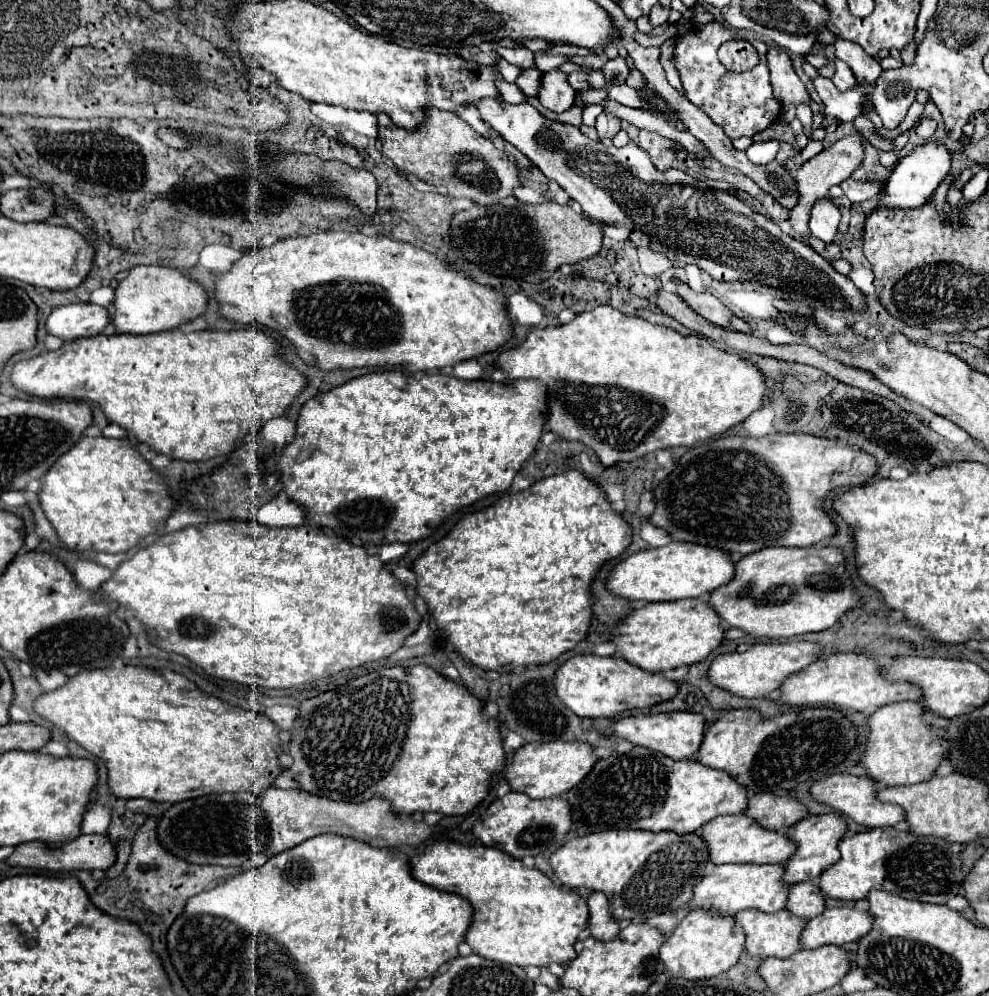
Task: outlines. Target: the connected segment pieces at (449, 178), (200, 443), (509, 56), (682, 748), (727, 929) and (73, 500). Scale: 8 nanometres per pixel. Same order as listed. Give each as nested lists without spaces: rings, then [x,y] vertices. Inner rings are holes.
[[[427,110],[427,122],[417,132],[395,126],[387,114],[377,114],[377,120],[383,156],[403,174],[443,188],[451,198],[467,198],[477,206],[493,206],[513,198],[513,190],[521,186],[519,170],[509,162],[507,154],[491,140],[479,136],[453,112]]]
[[[257,328],[231,332],[189,332],[167,330],[145,336],[99,334],[65,342],[59,350],[43,352],[13,366],[11,382],[15,388],[39,396],[95,402],[109,422],[127,430],[129,438],[147,444],[157,454],[173,460],[209,460],[233,450],[235,440],[255,432],[263,422],[283,416],[289,404],[307,386],[301,372],[287,366],[277,356],[277,342]]]
[[[491,42],[491,46],[493,46],[493,50],[497,50],[509,64],[515,64],[515,66],[519,66],[519,68],[537,68],[535,66],[535,58],[533,58],[533,52],[531,50],[527,50],[527,48],[513,48],[513,50],[509,50],[509,48],[501,48],[497,42]]]
[[[667,712],[667,714],[619,716],[619,718],[613,718],[611,730],[617,738],[623,738],[635,746],[651,748],[655,752],[661,752],[663,756],[673,758],[673,760],[685,760],[685,758],[695,758],[699,744],[703,740],[703,726],[705,726],[705,718],[701,714]]]
[[[687,914],[681,920],[681,924],[663,942],[663,946],[659,948],[659,956],[669,976],[685,978],[685,980],[703,980],[703,978],[713,978],[727,972],[737,962],[741,950],[743,950],[743,930],[735,926],[733,918],[707,918],[707,914]]]
[[[81,438],[73,444],[67,454],[57,458],[43,476],[43,486],[39,492],[39,504],[55,528],[59,540],[77,552],[127,552],[129,548],[139,544],[139,538],[153,534],[155,524],[167,520],[175,502],[167,494],[167,486],[163,478],[141,458],[141,454],[131,446],[129,440],[115,438]]]

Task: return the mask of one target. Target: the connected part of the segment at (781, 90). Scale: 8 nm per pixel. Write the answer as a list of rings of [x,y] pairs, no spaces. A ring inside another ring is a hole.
[[[773,46],[767,52],[767,60],[769,60],[769,70],[771,70],[771,86],[773,86],[773,94],[777,102],[783,106],[787,104],[811,106],[809,92],[805,90],[803,82],[795,74],[789,54],[783,48]]]

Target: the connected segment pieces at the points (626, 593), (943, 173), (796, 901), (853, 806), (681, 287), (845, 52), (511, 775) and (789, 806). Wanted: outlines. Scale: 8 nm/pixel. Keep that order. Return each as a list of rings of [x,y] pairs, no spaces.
[[[671,542],[661,548],[649,548],[631,554],[617,562],[607,580],[605,588],[629,602],[663,602],[681,598],[701,598],[711,594],[715,588],[727,584],[735,574],[733,558],[723,550],[711,550],[707,546],[695,546],[687,542]]]
[[[927,142],[915,148],[909,156],[901,158],[893,174],[883,182],[877,202],[879,206],[885,208],[909,208],[909,204],[913,206],[915,200],[915,208],[921,208],[927,202],[931,202],[937,186],[949,176],[949,170],[951,170],[951,154],[947,152],[947,148],[941,142]]]
[[[799,882],[799,884],[791,884],[789,888],[789,898],[787,898],[787,910],[803,920],[813,918],[815,914],[823,912],[823,902],[825,896],[819,890],[817,884],[813,882]]]
[[[831,774],[831,776],[823,776],[821,780],[813,782],[811,786],[811,796],[815,802],[825,804],[837,812],[841,812],[843,816],[855,820],[861,826],[867,828],[885,828],[885,826],[895,826],[897,822],[903,820],[903,810],[899,810],[899,806],[895,804],[883,804],[875,798],[875,784],[869,782],[869,778],[863,776],[853,776],[853,774]]]
[[[677,282],[677,294],[697,314],[701,314],[705,320],[713,322],[715,326],[721,326],[721,328],[729,328],[731,326],[731,318],[735,314],[719,298],[715,298],[713,294],[709,294],[709,292],[695,292],[687,284],[681,284],[681,282]]]
[[[837,38],[835,40],[835,54],[843,62],[849,64],[849,68],[853,70],[853,74],[855,74],[855,78],[857,78],[859,84],[871,84],[871,86],[877,84],[877,78],[883,72],[883,68],[859,44],[847,42],[843,38]]]
[[[533,742],[515,750],[505,766],[503,780],[511,786],[513,792],[523,792],[529,798],[555,798],[571,790],[571,786],[579,784],[585,778],[587,770],[591,770],[595,760],[597,756],[587,744]]]
[[[759,792],[749,798],[745,816],[753,818],[765,830],[785,832],[807,814],[805,808],[791,796],[775,796],[769,792]]]

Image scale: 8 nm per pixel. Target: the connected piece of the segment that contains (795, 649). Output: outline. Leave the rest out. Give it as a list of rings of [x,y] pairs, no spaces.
[[[759,642],[745,652],[719,654],[707,672],[707,678],[713,686],[727,690],[741,698],[767,698],[773,690],[779,688],[779,682],[793,672],[807,668],[819,656],[819,646],[813,642]]]

